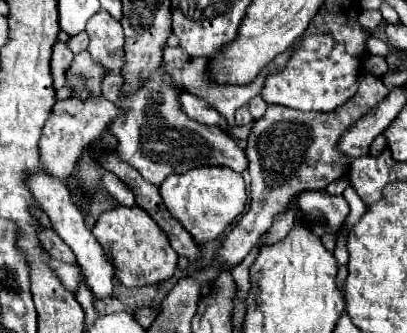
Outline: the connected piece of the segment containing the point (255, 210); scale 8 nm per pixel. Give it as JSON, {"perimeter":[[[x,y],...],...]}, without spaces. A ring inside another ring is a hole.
{"perimeter":[[[371,73],[359,75],[359,91],[345,105],[331,113],[303,113],[297,109],[269,105],[265,115],[253,123],[247,139],[245,153],[249,157],[251,173],[251,207],[241,217],[237,227],[223,239],[219,251],[219,263],[235,267],[245,259],[257,239],[271,227],[273,217],[289,205],[289,201],[307,189],[325,189],[331,181],[347,175],[345,155],[337,151],[337,141],[349,125],[355,125],[365,113],[369,113],[379,101],[387,97],[389,89],[381,79]],[[335,169],[335,171],[333,171]]]}

